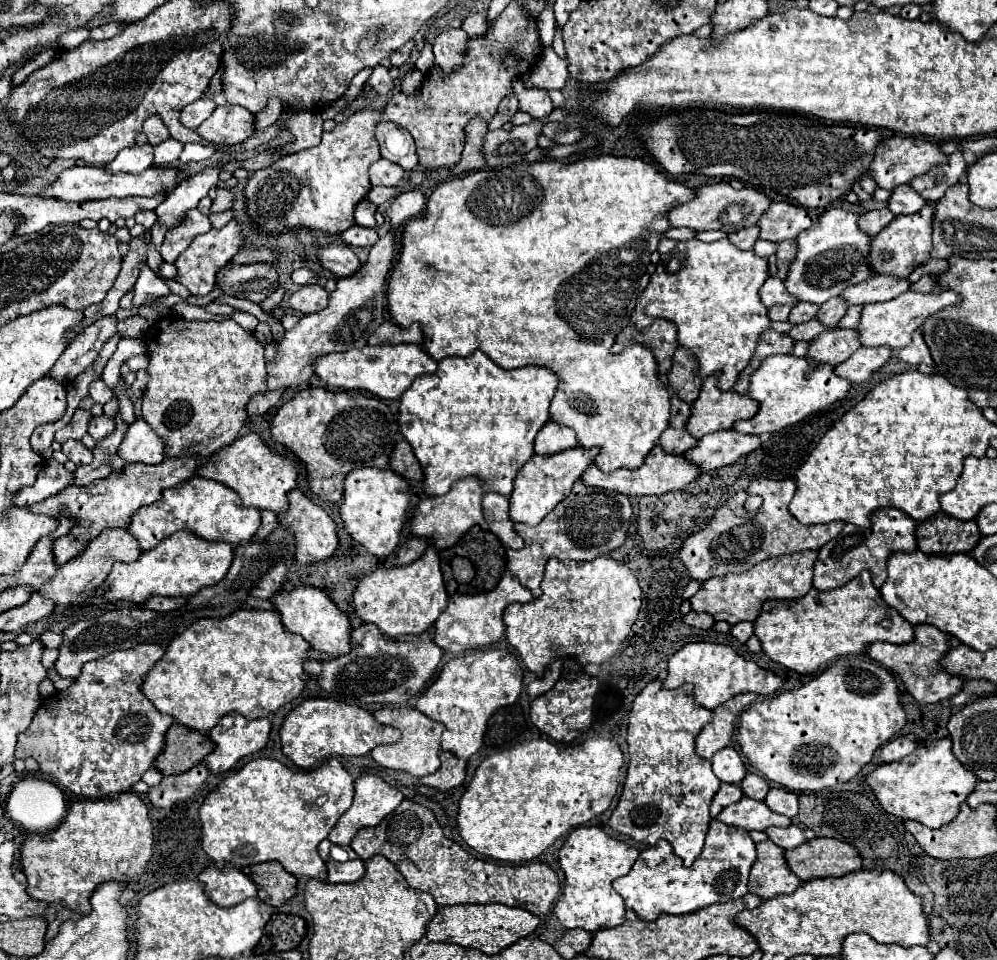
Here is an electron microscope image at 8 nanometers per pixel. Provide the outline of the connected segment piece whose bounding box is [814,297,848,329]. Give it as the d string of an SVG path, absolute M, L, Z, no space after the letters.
M834 297L834 299L826 301L824 305L820 305L818 317L814 317L814 319L818 319L822 325L826 325L826 327L832 329L832 327L836 327L838 321L844 317L846 309L848 309L848 305L846 305L840 297Z

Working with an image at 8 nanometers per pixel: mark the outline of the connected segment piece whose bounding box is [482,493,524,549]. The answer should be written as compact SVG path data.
M486 493L482 499L482 513L490 531L502 541L504 547L522 549L522 537L514 533L512 521L508 517L508 497L498 493Z

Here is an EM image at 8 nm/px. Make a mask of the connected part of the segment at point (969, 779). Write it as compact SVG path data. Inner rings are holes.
M950 737L920 741L918 749L906 755L900 761L878 765L868 777L866 783L874 791L882 809L900 819L918 821L930 829L940 829L954 819L960 805L976 787L978 779L952 753Z

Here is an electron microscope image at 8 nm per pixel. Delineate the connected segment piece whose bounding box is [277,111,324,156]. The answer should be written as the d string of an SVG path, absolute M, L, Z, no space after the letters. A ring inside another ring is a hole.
M298 111L292 113L290 119L286 121L286 131L294 135L294 143L280 146L277 150L282 156L286 156L320 143L322 137L322 115L320 113L308 113L308 111Z

